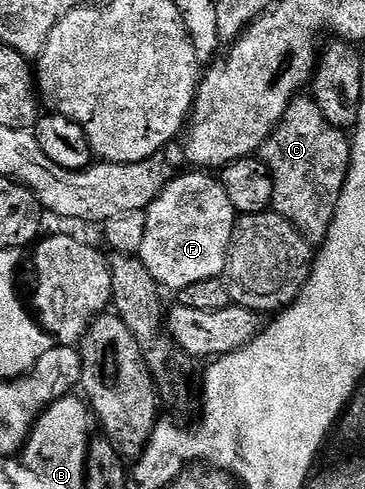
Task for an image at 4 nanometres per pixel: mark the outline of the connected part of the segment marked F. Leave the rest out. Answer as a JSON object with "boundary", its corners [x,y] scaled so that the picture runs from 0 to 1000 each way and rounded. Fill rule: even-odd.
{"boundary":[[[548,348],[526,350],[532,352],[521,356],[504,356],[482,366],[477,366],[474,362],[458,374],[452,384],[444,387],[438,399],[427,401],[422,409],[416,409],[403,419],[395,495],[386,499],[386,511],[381,515],[389,532],[395,532],[400,542],[405,542],[411,552],[422,558],[422,566],[427,569],[433,579],[438,579],[447,587],[458,589],[460,585],[482,593],[490,591],[490,595],[521,589],[542,575],[600,571],[622,554],[630,489],[636,485],[638,472],[644,470],[644,460],[652,452],[652,438],[641,427],[641,421],[633,415],[633,409],[608,372],[595,362],[581,364],[578,360],[584,358],[578,354],[556,352]]]}

